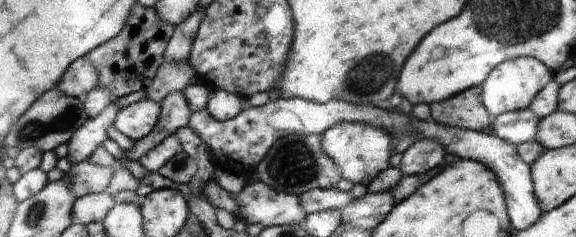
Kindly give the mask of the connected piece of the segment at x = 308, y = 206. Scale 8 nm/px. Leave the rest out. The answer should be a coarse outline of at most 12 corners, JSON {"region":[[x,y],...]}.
{"region":[[336,188],[312,189],[299,195],[307,214],[341,211],[352,196]]}

